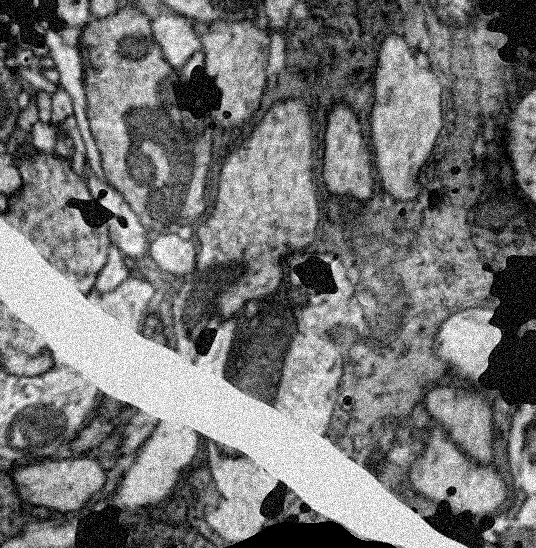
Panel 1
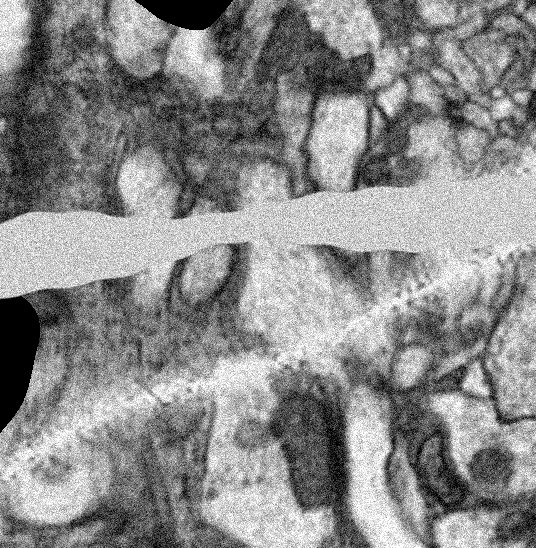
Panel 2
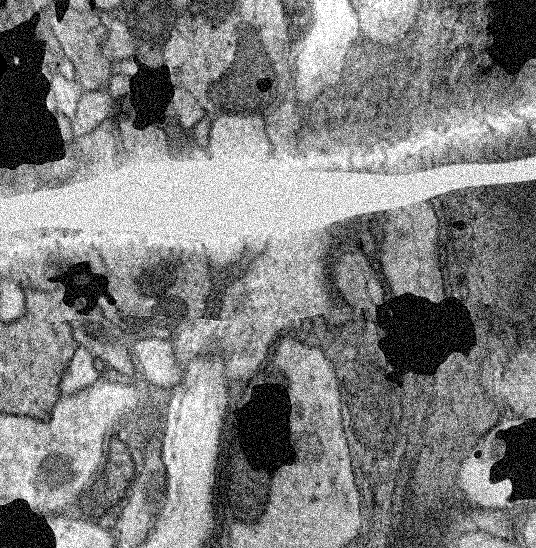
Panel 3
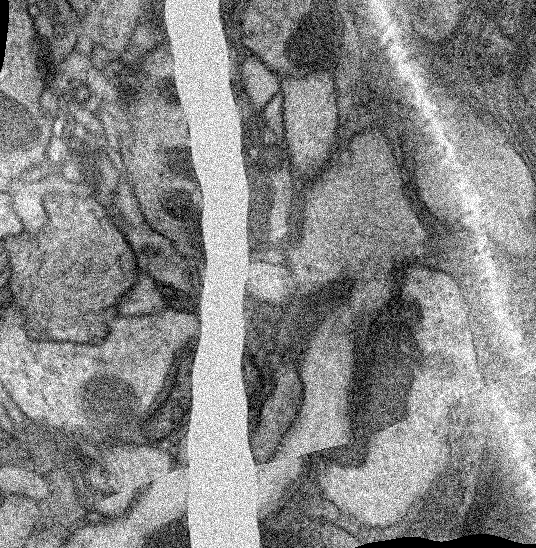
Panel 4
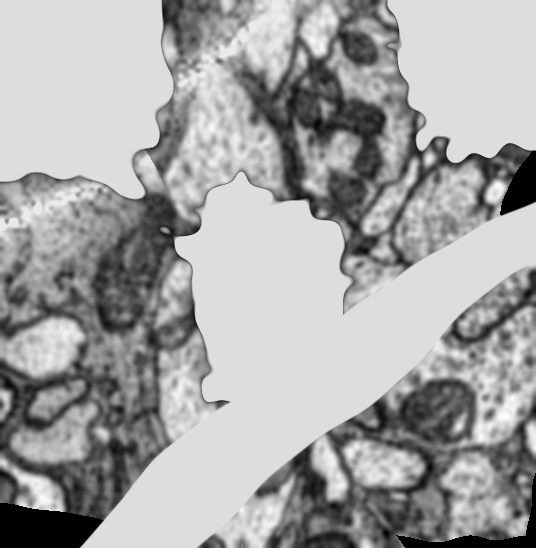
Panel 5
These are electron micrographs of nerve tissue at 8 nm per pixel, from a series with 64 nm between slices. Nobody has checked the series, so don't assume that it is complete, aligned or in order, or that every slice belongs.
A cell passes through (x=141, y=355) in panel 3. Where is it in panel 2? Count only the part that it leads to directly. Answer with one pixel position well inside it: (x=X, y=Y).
(x=410, y=365)

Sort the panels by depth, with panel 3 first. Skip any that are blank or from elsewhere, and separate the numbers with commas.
3, 2, 4, 1, 5

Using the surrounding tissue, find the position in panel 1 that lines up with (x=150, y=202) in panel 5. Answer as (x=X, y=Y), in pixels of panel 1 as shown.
(x=356, y=196)

